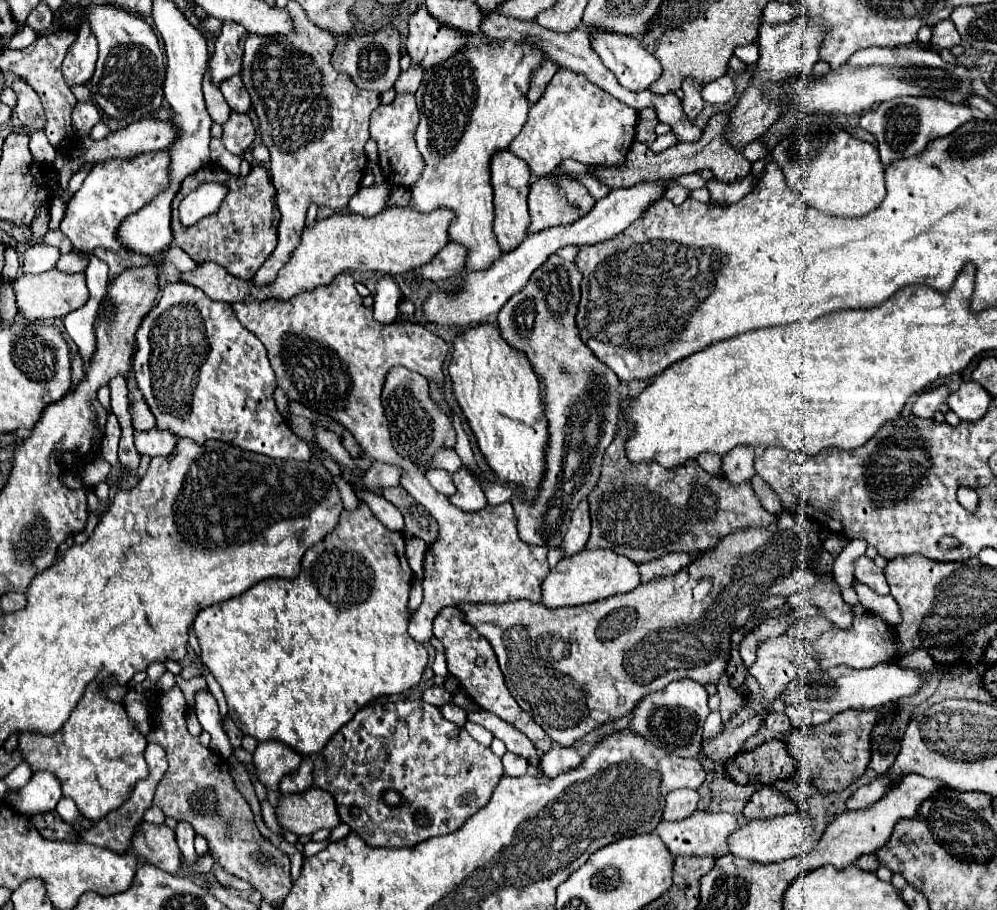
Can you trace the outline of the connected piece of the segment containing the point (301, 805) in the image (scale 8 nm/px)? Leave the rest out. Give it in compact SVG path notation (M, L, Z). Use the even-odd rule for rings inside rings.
M318 786L308 788L304 794L280 796L280 808L276 816L282 826L298 836L310 836L316 830L334 830L342 824L334 798Z

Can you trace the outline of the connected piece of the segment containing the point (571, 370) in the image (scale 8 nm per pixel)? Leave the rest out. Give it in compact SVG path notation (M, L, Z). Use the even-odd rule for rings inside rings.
M552 254L498 314L502 336L510 346L526 352L534 372L546 386L544 412L548 418L550 442L542 488L534 504L524 504L518 494L512 498L520 538L526 544L546 548L556 548L562 542L574 508L598 482L602 456L616 436L620 416L620 380L578 338L574 316L580 300L580 280L582 274L574 262L566 262Z

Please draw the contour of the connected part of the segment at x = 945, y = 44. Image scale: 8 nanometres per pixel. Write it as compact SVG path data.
M950 18L938 22L934 28L932 28L934 36L932 36L932 50L942 50L942 48L952 48L952 46L958 46L962 40L960 40L960 34L956 30L956 26L950 22Z

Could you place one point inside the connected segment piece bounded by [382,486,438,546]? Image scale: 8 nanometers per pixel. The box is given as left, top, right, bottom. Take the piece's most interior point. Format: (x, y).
(416, 522)

